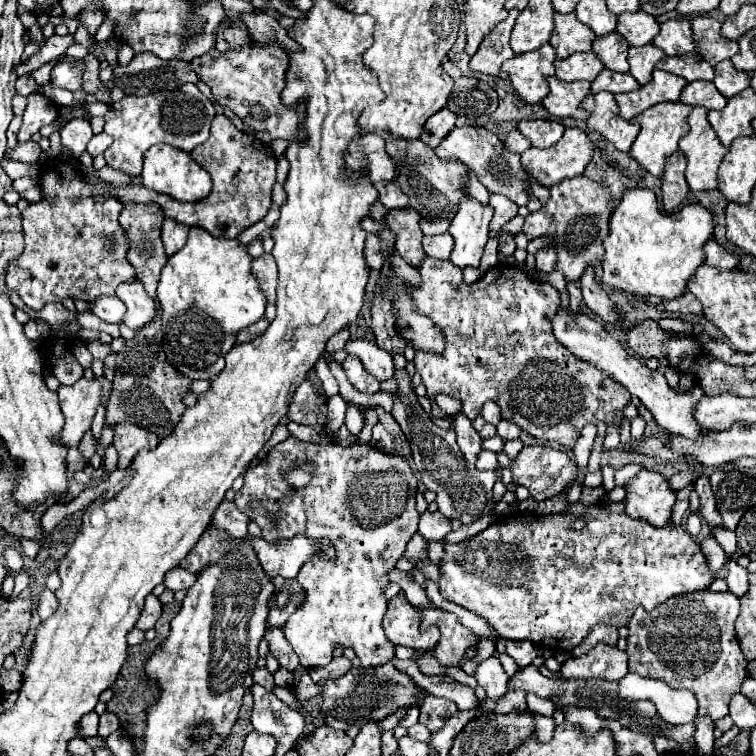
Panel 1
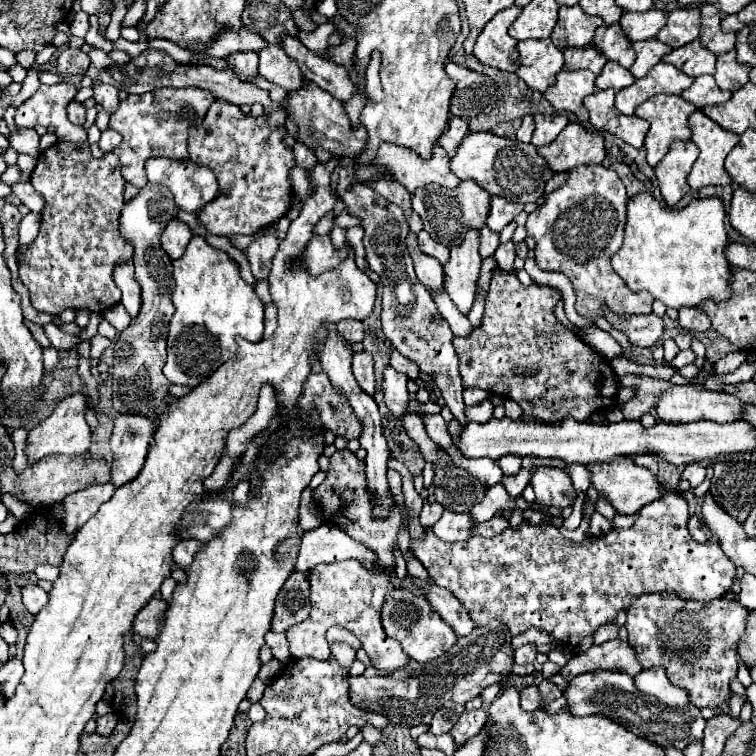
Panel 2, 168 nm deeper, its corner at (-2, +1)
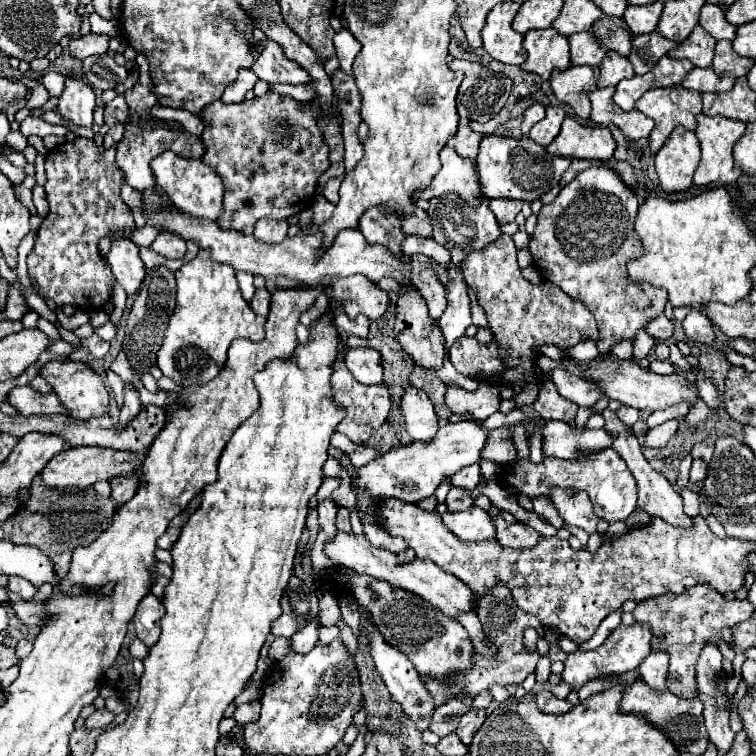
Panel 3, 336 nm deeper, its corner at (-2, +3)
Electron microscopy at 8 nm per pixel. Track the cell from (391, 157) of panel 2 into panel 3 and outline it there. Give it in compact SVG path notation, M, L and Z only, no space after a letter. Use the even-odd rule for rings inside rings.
M448 145L442 149L442 169L432 179L428 189L420 189L420 193L416 193L414 199L428 201L428 199L440 197L444 193L458 193L470 205L476 205L478 197L482 195L478 177L476 177L476 169L474 169L474 161L460 157Z

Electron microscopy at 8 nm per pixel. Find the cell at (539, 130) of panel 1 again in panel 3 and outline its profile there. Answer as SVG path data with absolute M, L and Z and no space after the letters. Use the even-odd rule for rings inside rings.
M562 105L546 107L546 117L530 129L530 139L534 139L538 145L546 147L560 133L560 125L562 125L564 117L566 117L566 111Z

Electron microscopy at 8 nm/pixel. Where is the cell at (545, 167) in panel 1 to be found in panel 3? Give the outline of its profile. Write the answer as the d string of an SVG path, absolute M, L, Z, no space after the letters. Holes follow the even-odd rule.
M566 117L558 137L546 147L550 155L576 157L588 161L608 161L616 149L608 127L584 127L574 117Z

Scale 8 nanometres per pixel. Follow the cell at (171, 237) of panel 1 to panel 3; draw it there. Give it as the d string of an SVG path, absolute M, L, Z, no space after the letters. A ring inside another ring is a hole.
M160 233L150 247L166 259L182 259L186 253L186 241L182 237L172 237L172 233Z

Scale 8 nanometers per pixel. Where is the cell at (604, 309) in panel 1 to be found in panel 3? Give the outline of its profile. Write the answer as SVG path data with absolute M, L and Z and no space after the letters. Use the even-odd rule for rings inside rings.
M658 315L654 317L652 321L648 321L646 325L646 333L650 337L654 337L656 341L666 341L668 337L672 337L672 331L670 331L670 319L666 315Z

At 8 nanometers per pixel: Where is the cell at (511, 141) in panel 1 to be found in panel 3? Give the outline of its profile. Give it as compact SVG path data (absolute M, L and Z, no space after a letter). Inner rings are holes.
M532 105L524 111L524 121L522 121L522 135L528 137L528 131L532 125L536 125L540 119L544 119L544 105Z

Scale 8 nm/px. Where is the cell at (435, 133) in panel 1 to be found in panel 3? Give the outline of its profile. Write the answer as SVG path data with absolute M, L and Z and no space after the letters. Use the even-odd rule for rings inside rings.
M460 125L454 139L452 139L452 147L456 149L456 153L460 153L460 157L474 159L478 155L480 139L482 139L480 133L472 131L468 125Z

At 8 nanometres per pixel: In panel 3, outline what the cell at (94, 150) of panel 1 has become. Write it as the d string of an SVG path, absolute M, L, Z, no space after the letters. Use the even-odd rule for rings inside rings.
M116 125L108 129L104 135L104 147L114 147L116 143L122 141L122 137L124 137L124 125Z

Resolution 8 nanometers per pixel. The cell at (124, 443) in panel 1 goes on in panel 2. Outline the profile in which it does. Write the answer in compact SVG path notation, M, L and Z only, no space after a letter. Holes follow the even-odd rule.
M118 415L110 447L114 453L112 461L112 485L122 487L140 473L146 451L152 445L154 423L144 415Z

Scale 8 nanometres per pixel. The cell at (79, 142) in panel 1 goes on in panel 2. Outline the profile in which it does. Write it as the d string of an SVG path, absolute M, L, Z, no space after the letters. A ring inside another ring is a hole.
M70 101L68 107L66 107L66 113L68 113L68 119L70 119L74 125L80 125L80 127L84 125L84 121L86 121L86 109L84 109L82 103Z

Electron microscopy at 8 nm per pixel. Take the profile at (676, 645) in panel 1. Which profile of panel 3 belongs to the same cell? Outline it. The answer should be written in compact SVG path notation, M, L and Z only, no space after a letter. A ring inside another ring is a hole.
M694 585L692 589L676 595L676 593L664 593L660 597L650 597L648 601L638 601L636 609L632 611L636 623L644 625L644 619L652 631L652 651L664 651L670 657L670 669L668 669L668 689L682 697L682 699L696 699L696 661L700 657L700 649L704 645L714 643L722 639L724 627L734 627L748 619L754 613L752 605L748 601L728 601L718 591L710 589L708 585Z

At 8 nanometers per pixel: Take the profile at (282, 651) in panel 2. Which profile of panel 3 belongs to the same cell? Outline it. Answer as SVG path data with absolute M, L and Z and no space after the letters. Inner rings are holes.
M277 637L269 648L269 658L272 661L280 661L288 652L290 640L284 637Z

